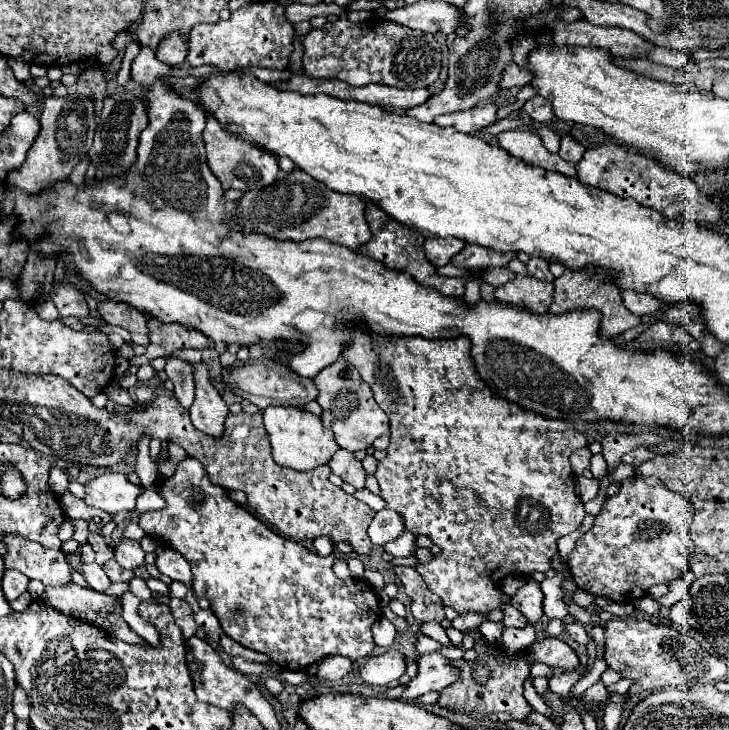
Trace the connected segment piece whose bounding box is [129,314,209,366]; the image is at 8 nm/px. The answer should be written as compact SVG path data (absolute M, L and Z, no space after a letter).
M147 314L147 328L149 328L149 346L147 352L142 356L135 356L129 361L129 365L146 365L159 358L159 356L169 356L175 350L181 348L205 348L209 344L207 336L199 330L185 328L181 324L165 324L159 322L155 316Z

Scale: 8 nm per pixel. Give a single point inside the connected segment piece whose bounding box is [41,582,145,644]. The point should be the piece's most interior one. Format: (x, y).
(101, 609)

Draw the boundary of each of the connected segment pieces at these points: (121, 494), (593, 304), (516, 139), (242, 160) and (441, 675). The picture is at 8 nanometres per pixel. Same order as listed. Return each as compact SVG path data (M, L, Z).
M107 472L85 484L85 504L107 514L117 514L121 510L133 510L141 490L143 488L131 484L125 474Z
M565 270L561 278L555 280L555 294L553 294L553 304L549 308L549 314L563 314L563 312L573 312L573 310L599 310L601 312L601 328L599 334L603 338L615 338L619 332L625 332L629 328L635 328L641 324L641 318L631 314L621 300L621 292L615 284L605 282L603 276L595 274L593 270L583 270L583 272L571 272Z
M513 130L501 132L499 134L499 146L505 148L507 152L511 152L513 156L525 160L527 164L541 166L545 170L555 170L555 172L561 172L565 176L577 176L575 164L565 162L559 154L547 152L541 138L535 136L535 134L513 132Z
M209 114L207 116L207 126L203 130L203 140L205 140L205 148L207 148L207 164L211 168L211 172L219 178L223 190L259 190L265 188L269 184L275 182L277 174L279 174L279 166L277 166L277 156L247 142L241 140L241 136L231 134L223 128L223 124Z
M439 652L423 654L419 660L417 676L409 680L409 684L405 684L405 692L401 694L401 700L411 702L421 694L445 688L447 684L455 682L455 676L457 676L457 670L443 654Z

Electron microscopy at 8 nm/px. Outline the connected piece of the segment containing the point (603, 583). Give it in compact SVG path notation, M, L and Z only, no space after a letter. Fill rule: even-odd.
M633 476L623 480L621 490L603 502L603 508L595 516L593 526L575 542L575 548L569 554L567 564L575 584L589 594L605 596L621 604L633 604L635 600L643 598L653 584L669 584L689 570L687 558L693 552L693 544L689 540L691 516L691 502L667 490L659 478Z

